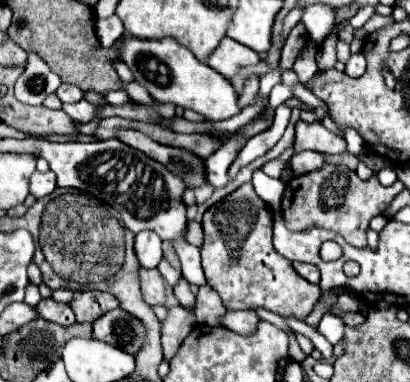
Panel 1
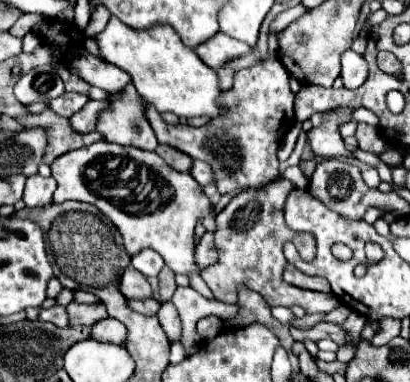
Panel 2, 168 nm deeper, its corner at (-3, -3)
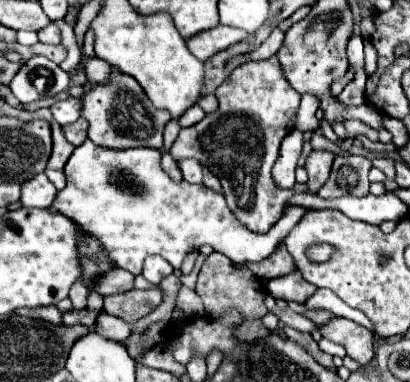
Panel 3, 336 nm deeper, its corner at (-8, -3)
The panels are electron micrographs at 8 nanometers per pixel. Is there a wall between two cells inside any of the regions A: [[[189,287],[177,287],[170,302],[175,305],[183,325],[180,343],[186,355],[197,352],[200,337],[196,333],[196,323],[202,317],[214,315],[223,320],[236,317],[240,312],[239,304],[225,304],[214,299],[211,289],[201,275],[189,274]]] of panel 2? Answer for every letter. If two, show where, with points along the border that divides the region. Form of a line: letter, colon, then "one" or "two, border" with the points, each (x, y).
A: two, border (190, 285), (205, 297), (213, 298)

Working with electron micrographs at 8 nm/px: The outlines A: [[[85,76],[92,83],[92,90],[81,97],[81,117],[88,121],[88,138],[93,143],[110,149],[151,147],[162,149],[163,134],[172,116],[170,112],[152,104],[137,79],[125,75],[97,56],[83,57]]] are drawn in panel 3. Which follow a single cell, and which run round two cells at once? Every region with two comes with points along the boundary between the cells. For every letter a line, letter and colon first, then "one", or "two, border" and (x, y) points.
A: two, border (111, 66), (107, 81), (92, 83)

